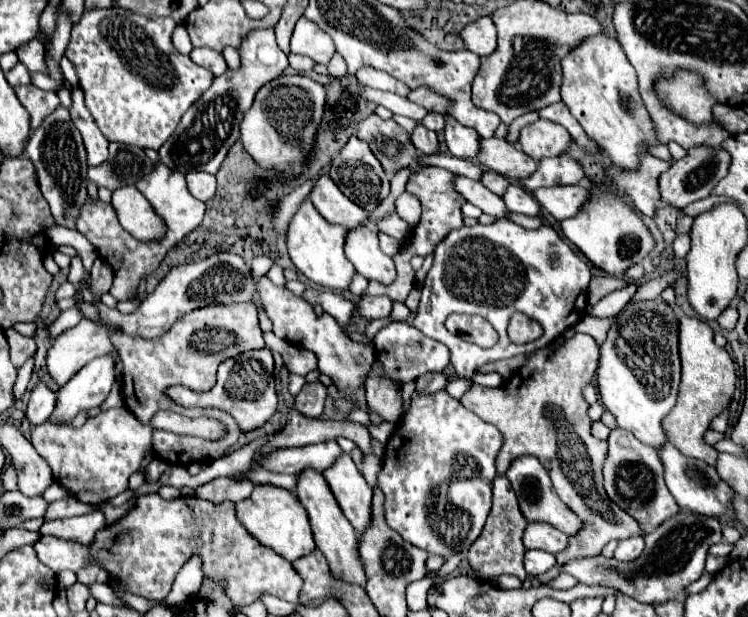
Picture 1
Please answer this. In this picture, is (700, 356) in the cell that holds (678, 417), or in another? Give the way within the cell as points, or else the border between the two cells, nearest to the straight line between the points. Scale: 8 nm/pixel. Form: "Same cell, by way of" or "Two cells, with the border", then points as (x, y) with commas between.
Same cell, by way of (691, 387)

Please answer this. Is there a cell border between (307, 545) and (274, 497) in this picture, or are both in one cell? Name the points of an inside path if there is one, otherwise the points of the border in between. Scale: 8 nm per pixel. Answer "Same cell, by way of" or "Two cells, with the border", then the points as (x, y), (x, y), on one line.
Same cell, by way of (292, 529)

